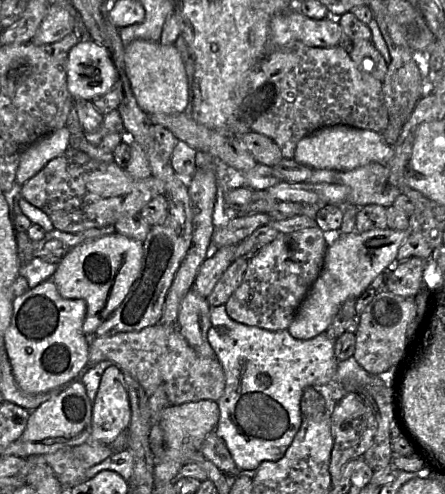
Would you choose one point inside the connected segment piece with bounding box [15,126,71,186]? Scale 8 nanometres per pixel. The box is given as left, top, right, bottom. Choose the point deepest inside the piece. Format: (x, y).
(33, 158)

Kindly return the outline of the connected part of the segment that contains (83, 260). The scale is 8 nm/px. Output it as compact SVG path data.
M117 232L77 245L57 264L53 274L59 294L65 299L82 299L86 303L84 334L94 337L96 329L123 302L136 281L142 265L143 243Z

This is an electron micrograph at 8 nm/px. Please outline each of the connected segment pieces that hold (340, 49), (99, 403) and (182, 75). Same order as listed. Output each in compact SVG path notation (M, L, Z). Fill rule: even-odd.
M296 44L270 51L245 76L240 119L251 131L271 138L284 158L293 159L298 142L319 129L343 124L382 133L388 126L389 113L381 81L363 72L343 46L324 48Z
M112 364L103 372L92 403L90 439L110 445L127 431L130 421L131 405L124 374Z
M134 40L124 47L124 62L133 95L148 116L188 111L189 79L184 57L175 44L163 45L159 42Z

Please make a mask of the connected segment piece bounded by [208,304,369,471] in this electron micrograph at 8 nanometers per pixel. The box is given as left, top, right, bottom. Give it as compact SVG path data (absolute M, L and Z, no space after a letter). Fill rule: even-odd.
M225 304L210 306L210 319L208 341L222 365L226 382L224 393L217 400L220 418L215 431L226 443L239 471L256 470L262 462L277 461L284 456L301 427L301 399L307 387L323 386L335 377L344 397L347 393L357 391L360 381L369 380L367 372L355 357L343 361L336 359L336 340L329 338L325 332L310 339L297 339L288 330L270 331L245 325L228 316Z

